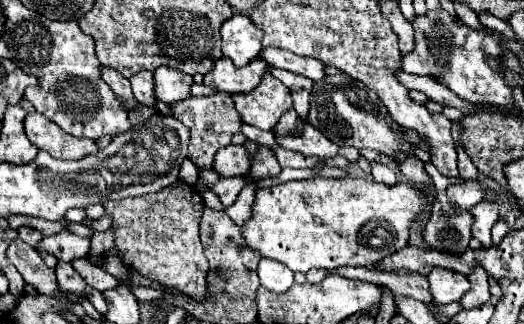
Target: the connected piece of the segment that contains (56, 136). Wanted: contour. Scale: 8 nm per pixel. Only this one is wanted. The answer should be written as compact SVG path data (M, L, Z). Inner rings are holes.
M30 113L24 121L24 129L28 139L38 149L48 151L54 159L82 159L86 155L98 153L96 139L68 135L42 113Z

